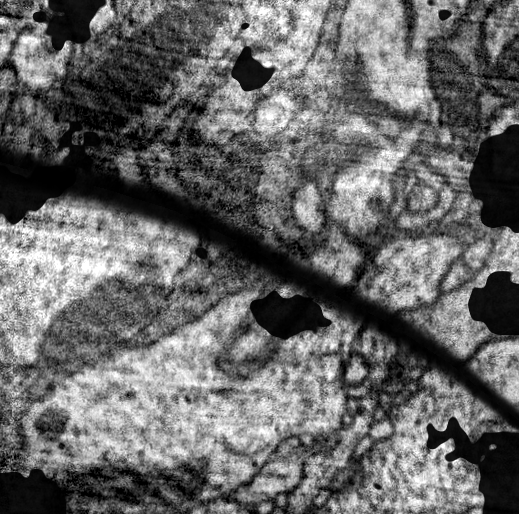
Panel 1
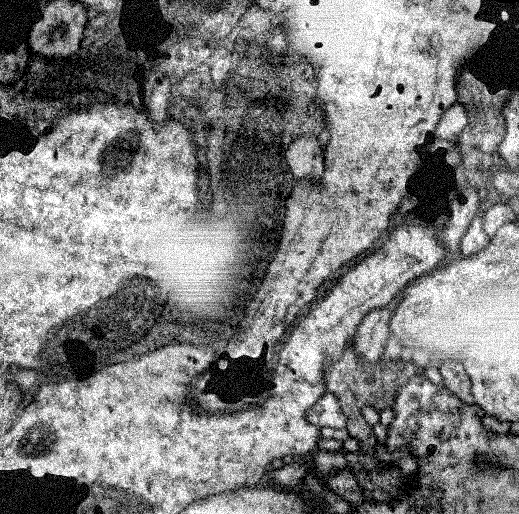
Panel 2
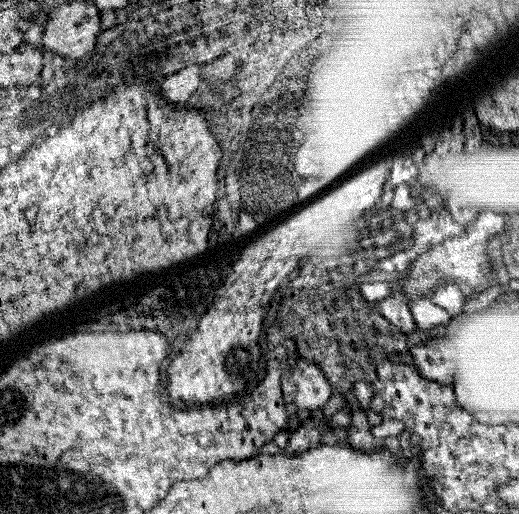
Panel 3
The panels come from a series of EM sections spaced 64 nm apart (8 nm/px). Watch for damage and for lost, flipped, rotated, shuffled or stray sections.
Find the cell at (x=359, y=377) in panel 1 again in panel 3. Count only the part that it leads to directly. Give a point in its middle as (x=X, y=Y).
(x=307, y=388)

